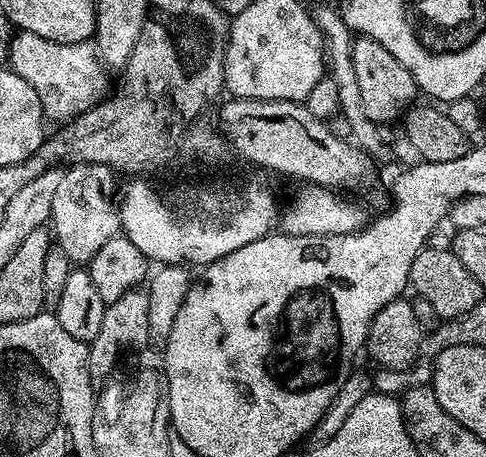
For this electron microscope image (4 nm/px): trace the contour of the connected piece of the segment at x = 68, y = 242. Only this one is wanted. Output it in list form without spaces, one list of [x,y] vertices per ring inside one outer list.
[[[75,163],[64,172],[57,195],[53,198],[49,225],[54,240],[65,251],[65,255],[69,255],[72,263],[91,262],[93,255],[97,255],[97,251],[101,251],[111,237],[120,236],[115,180],[115,170],[101,163]]]

